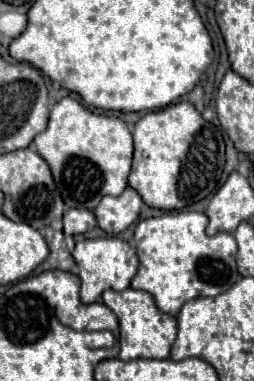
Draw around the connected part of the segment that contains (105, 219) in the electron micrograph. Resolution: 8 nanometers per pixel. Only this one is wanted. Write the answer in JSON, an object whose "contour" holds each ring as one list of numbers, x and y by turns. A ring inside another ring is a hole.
{"contour":[[126,187,124,193,118,197,114,195,102,197,98,207,94,209,94,215,102,231,106,231,108,235,118,235,138,219,140,207,142,207,140,195,132,187]]}

